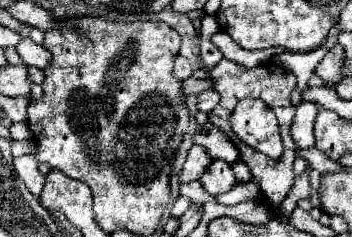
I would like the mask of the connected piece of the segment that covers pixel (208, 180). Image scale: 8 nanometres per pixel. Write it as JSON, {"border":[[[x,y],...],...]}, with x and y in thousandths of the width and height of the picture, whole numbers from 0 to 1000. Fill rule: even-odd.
{"border":[[[602,671],[563,764],[574,772],[574,789],[597,823],[642,814],[642,806],[653,806],[670,781],[670,747],[665,747],[653,696],[642,679],[625,679],[625,671]]]}

